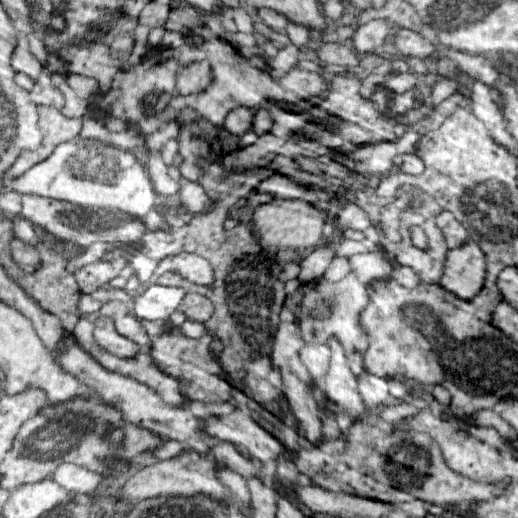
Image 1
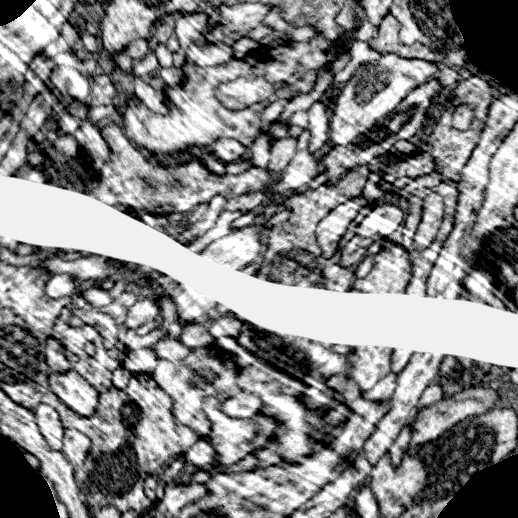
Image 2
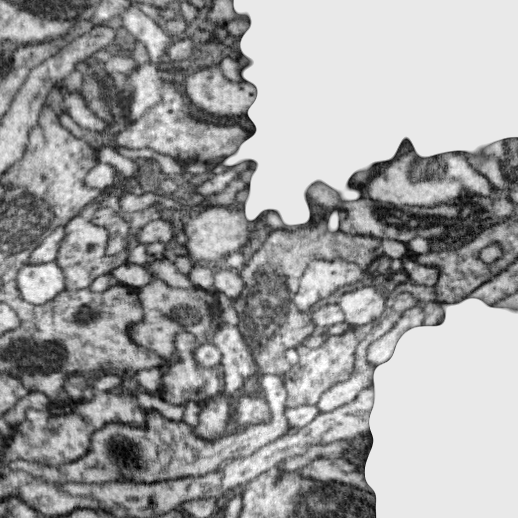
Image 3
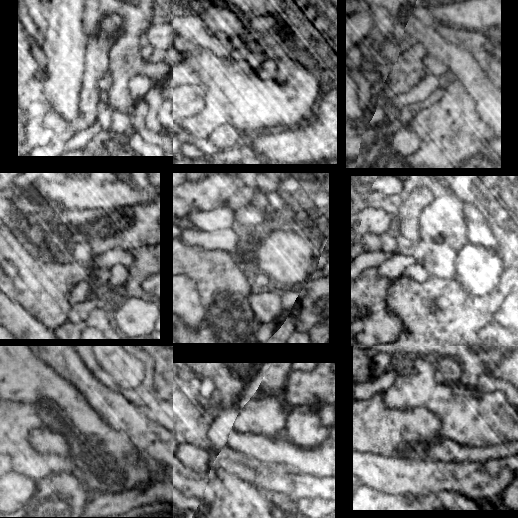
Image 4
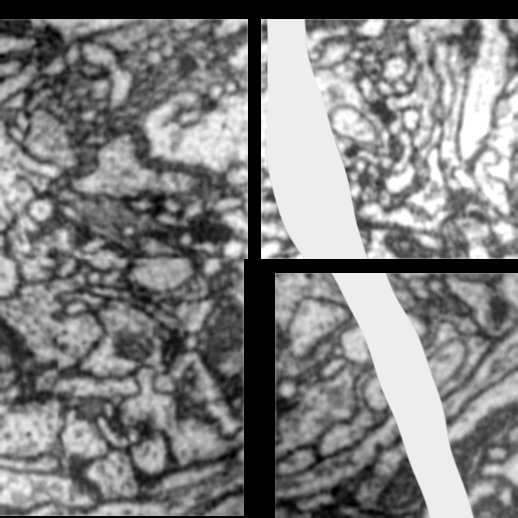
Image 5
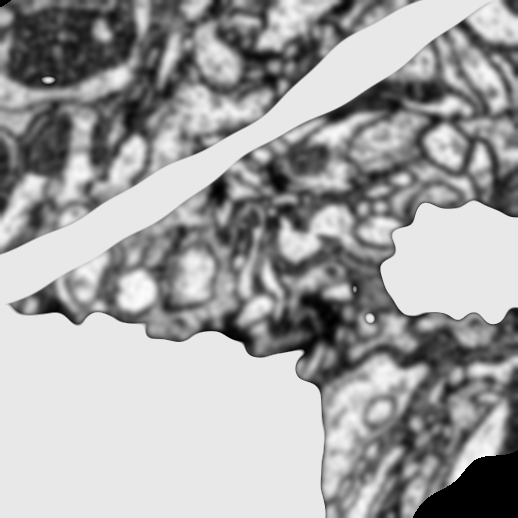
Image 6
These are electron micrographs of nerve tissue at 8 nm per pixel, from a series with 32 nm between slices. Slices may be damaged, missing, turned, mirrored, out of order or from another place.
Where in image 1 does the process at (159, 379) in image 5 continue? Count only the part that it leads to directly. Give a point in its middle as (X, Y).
(316, 360)

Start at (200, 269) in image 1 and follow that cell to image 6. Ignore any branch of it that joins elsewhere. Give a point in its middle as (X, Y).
(196, 270)

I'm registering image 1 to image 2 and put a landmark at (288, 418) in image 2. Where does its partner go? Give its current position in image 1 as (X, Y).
(297, 394)

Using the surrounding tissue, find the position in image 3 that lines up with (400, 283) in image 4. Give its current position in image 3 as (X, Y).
(123, 291)

